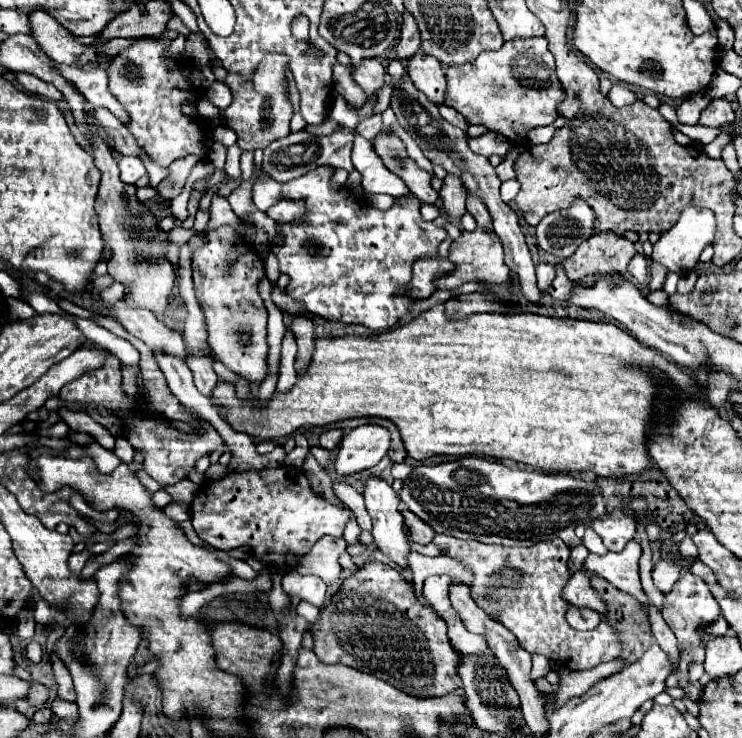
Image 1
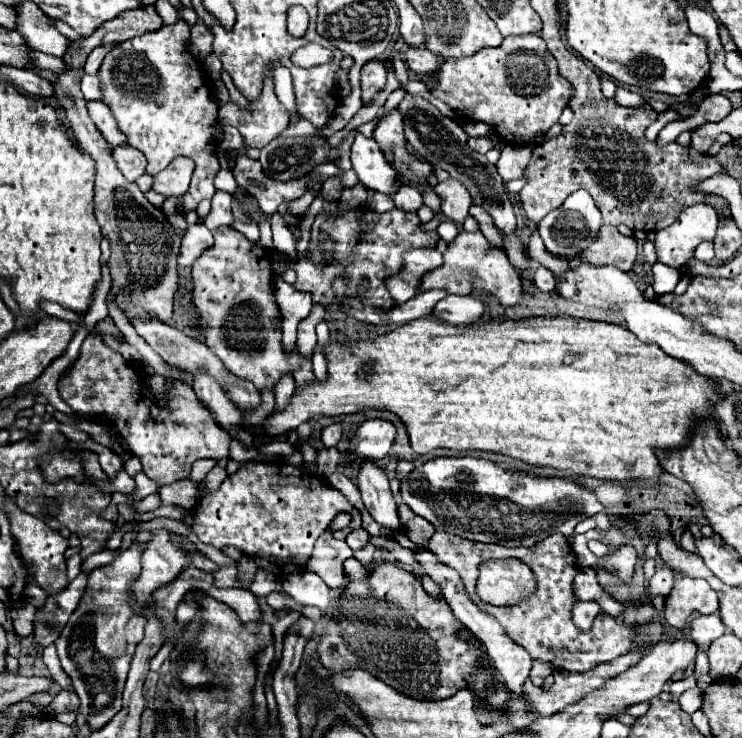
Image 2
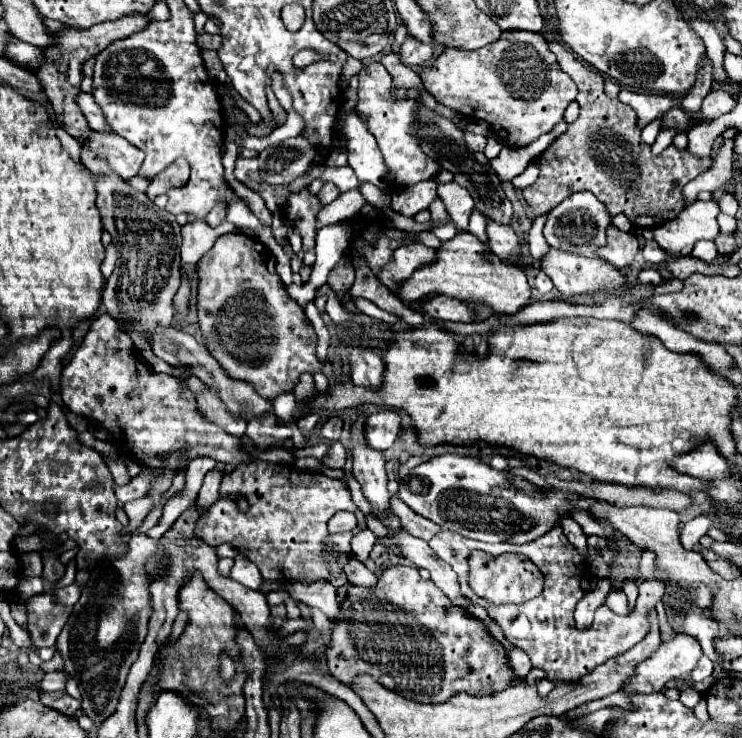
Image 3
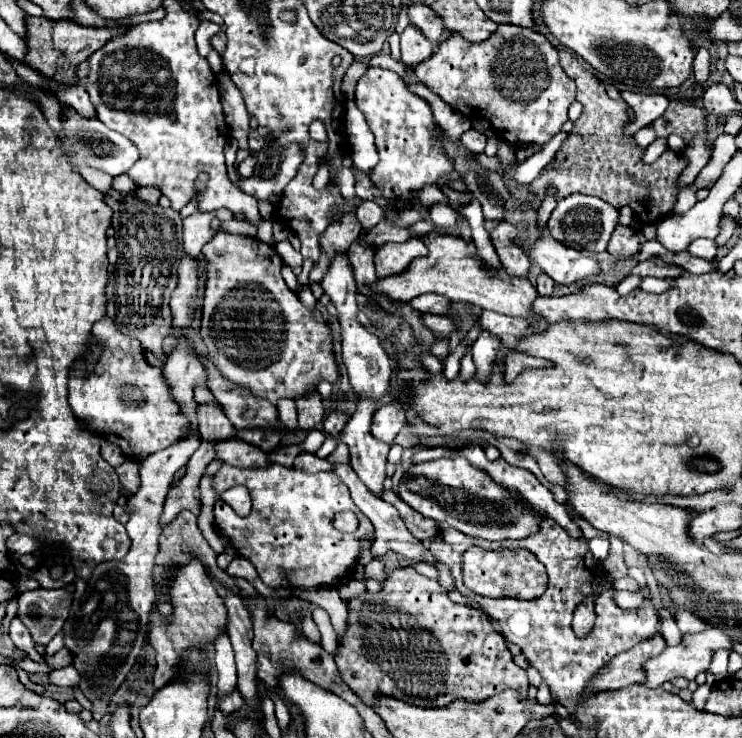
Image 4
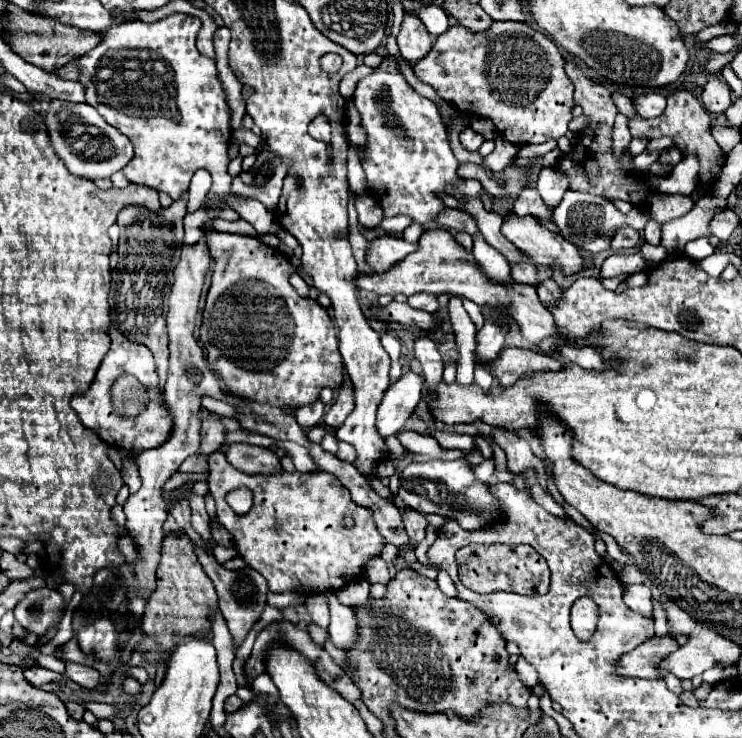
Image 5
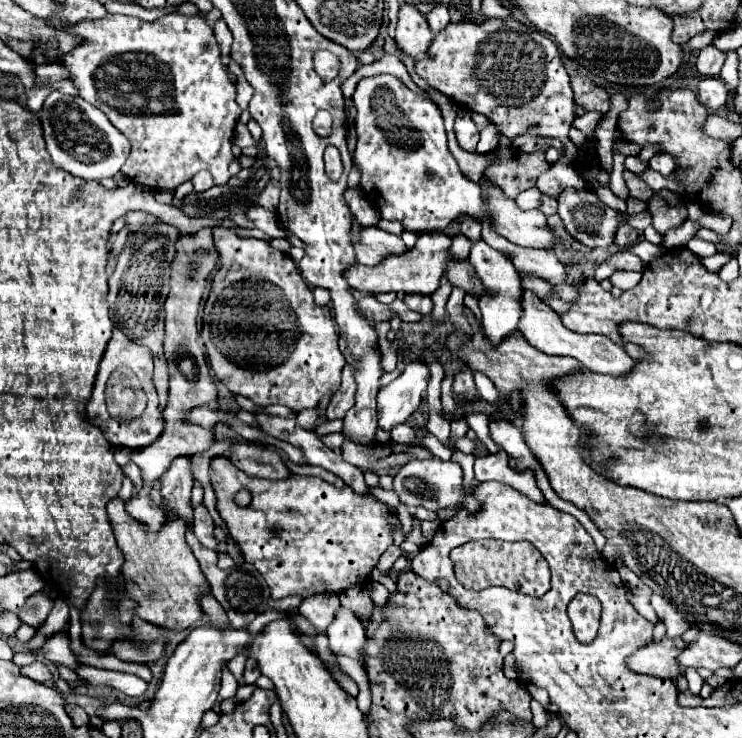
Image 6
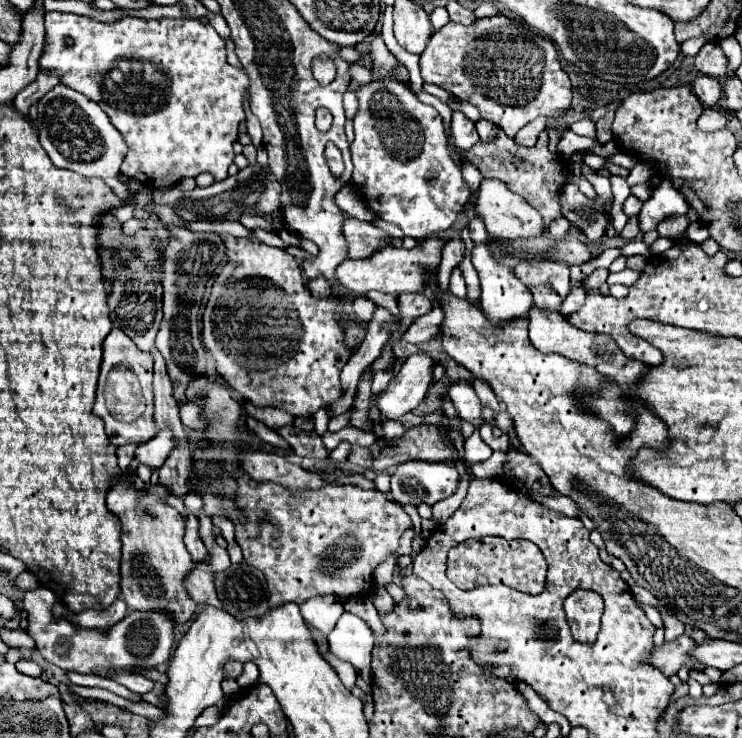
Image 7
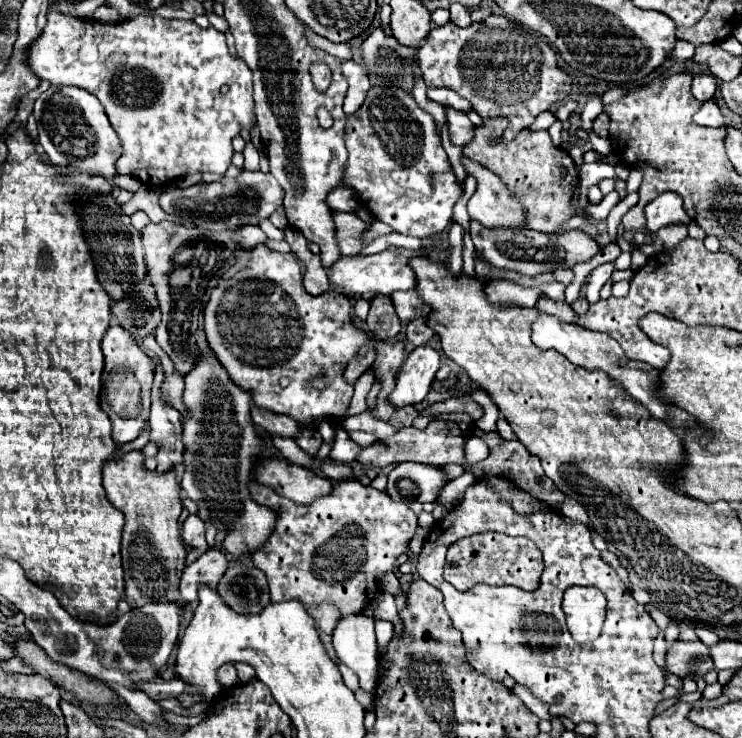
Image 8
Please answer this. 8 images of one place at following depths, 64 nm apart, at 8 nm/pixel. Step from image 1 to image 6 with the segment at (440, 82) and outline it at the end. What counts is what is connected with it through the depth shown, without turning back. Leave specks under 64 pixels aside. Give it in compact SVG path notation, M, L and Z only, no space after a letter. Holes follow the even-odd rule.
M402 2L398 8L398 24L396 24L398 46L412 58L418 58L428 50L432 38L434 34L428 28L424 14L414 4Z

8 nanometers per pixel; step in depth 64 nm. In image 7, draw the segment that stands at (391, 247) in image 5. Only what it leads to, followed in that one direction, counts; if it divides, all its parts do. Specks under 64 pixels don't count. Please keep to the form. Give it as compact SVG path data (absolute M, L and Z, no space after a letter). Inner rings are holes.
M344 218L344 236L348 244L348 256L350 258L368 258L376 252L376 248L388 240L394 242L394 246L402 246L402 240L390 238L386 232L378 230L372 222L362 222L356 218Z

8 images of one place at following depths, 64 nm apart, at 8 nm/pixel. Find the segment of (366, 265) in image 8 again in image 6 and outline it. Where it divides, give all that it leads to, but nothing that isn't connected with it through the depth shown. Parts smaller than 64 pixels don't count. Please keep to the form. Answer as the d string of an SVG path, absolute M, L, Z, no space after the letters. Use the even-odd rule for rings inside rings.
M424 232L424 236L418 238L416 246L408 252L404 252L404 256L386 256L380 264L376 266L364 266L364 264L352 264L344 270L344 278L348 280L348 284L354 290L360 292L404 292L404 294L432 294L438 284L440 284L440 276L446 272L452 286L460 286L466 290L466 294L476 294L480 296L484 292L480 280L474 276L472 266L468 264L468 260L458 262L452 260L448 256L448 248L450 248L450 236L446 232Z

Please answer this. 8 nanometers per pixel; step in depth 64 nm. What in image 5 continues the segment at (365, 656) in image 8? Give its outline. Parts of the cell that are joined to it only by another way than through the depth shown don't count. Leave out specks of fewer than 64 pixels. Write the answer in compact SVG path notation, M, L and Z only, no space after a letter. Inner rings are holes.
M326 592L326 596L328 596L328 604L330 604L330 616L332 616L332 622L330 622L332 630L328 630L330 642L340 650L348 650L358 640L356 612L348 606L342 606L338 602L336 594Z

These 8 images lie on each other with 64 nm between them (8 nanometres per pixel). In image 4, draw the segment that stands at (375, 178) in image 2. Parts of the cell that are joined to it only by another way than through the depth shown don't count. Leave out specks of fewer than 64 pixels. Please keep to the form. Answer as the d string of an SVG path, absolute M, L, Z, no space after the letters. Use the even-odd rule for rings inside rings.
M346 100L344 134L348 138L348 154L352 158L352 164L358 170L368 174L376 166L378 154L376 154L372 132L368 128L362 112L356 108L354 100Z

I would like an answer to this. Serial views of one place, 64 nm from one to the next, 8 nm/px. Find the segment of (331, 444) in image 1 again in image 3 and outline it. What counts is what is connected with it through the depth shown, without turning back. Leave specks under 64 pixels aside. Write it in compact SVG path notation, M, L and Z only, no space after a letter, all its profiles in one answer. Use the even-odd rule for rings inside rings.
M330 418L328 422L324 422L322 424L322 428L320 428L320 436L322 438L326 438L326 440L338 440L340 438L340 434L342 434L342 418Z

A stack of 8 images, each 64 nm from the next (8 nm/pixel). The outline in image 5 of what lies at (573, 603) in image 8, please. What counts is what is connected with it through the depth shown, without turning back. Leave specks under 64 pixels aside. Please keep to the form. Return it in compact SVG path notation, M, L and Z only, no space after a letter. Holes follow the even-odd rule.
M588 596L576 600L572 604L572 630L578 636L578 640L590 640L592 634L596 632L596 620L598 620L598 608L596 602L592 602Z

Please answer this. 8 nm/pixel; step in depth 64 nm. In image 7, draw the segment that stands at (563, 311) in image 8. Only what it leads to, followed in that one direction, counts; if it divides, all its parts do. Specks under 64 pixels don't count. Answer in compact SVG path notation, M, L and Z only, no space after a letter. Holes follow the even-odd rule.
M530 286L532 294L534 294L534 302L538 308L552 308L554 312L560 310L560 302L564 302L562 296L558 296L552 288L546 286Z

